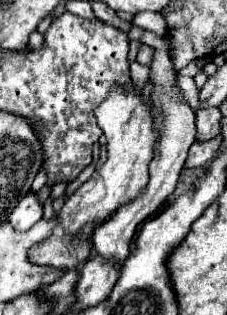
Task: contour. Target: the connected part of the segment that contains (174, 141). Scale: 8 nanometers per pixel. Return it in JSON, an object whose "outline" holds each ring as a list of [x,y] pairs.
{"outline":[[[146,31],[142,35],[142,43],[150,45],[156,49],[154,53],[154,61],[152,61],[152,83],[156,85],[154,91],[152,91],[152,97],[154,101],[158,101],[158,105],[164,107],[162,111],[162,145],[158,145],[158,153],[156,153],[156,159],[154,163],[150,163],[150,183],[146,185],[146,189],[134,197],[132,201],[120,205],[104,223],[100,223],[96,229],[94,229],[94,235],[92,235],[92,247],[94,251],[106,261],[106,263],[122,263],[128,253],[130,253],[130,243],[132,243],[132,237],[138,229],[140,223],[144,223],[150,215],[154,215],[160,205],[168,199],[168,195],[172,195],[176,183],[178,183],[178,177],[180,177],[180,171],[184,169],[184,163],[186,163],[186,157],[188,157],[188,149],[190,145],[196,141],[196,127],[194,127],[194,111],[178,99],[178,91],[174,87],[174,81],[176,81],[176,73],[172,69],[172,61],[170,61],[170,55],[168,55],[168,47],[164,45],[164,37],[158,37],[150,31]]]}

